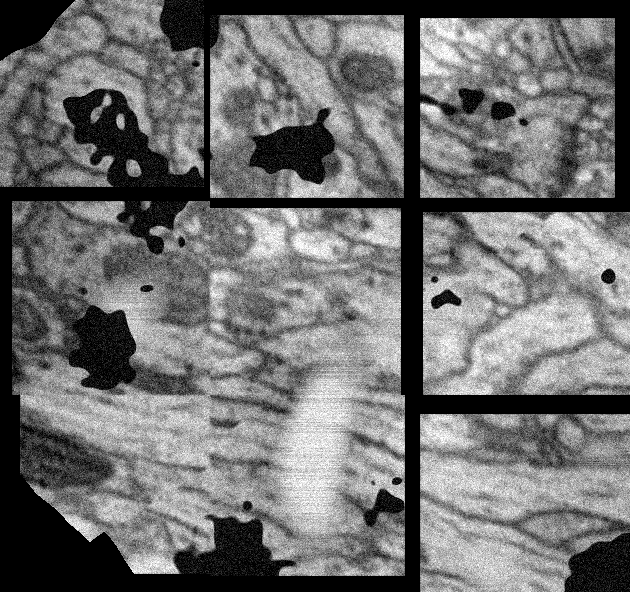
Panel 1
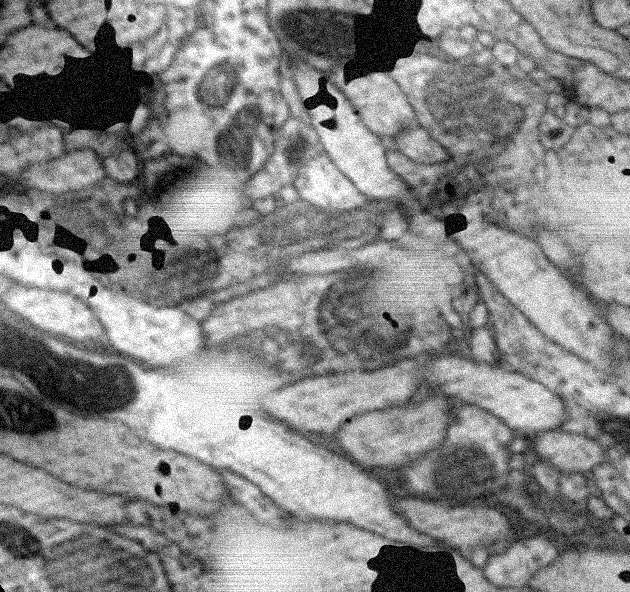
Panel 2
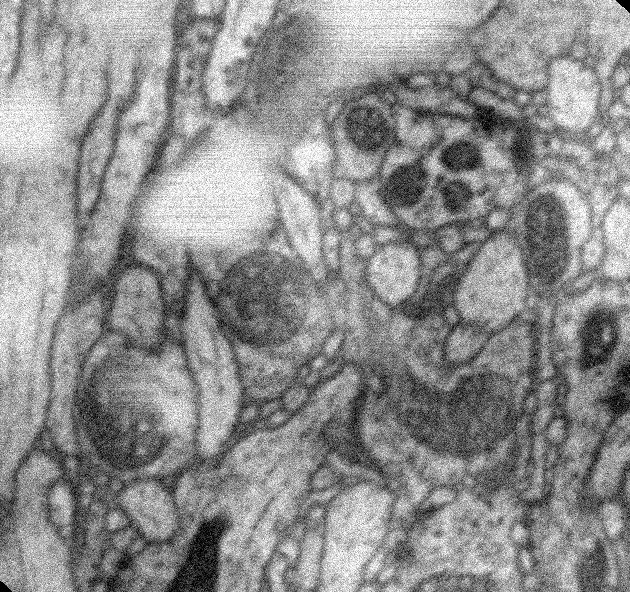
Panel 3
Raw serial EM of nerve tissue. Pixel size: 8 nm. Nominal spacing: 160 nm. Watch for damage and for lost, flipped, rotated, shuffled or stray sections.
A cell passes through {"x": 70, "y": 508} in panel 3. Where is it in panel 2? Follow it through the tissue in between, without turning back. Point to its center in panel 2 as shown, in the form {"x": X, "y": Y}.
{"x": 514, "y": 567}

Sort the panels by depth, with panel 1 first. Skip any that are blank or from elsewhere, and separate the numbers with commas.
1, 2, 3

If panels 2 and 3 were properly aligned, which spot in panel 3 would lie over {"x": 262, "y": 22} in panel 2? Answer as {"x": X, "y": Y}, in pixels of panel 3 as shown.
{"x": 544, "y": 186}

